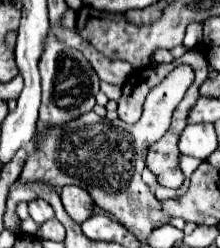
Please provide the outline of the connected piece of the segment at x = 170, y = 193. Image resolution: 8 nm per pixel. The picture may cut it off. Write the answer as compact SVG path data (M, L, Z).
M184 182L183 186L181 186L181 188L178 188L176 190L164 188L161 185L157 185L154 193L155 193L155 196L159 200L165 200L165 199L174 198L175 195L178 195L178 197L179 197L179 196L185 194L185 192L188 190L188 187L189 187L189 182Z

